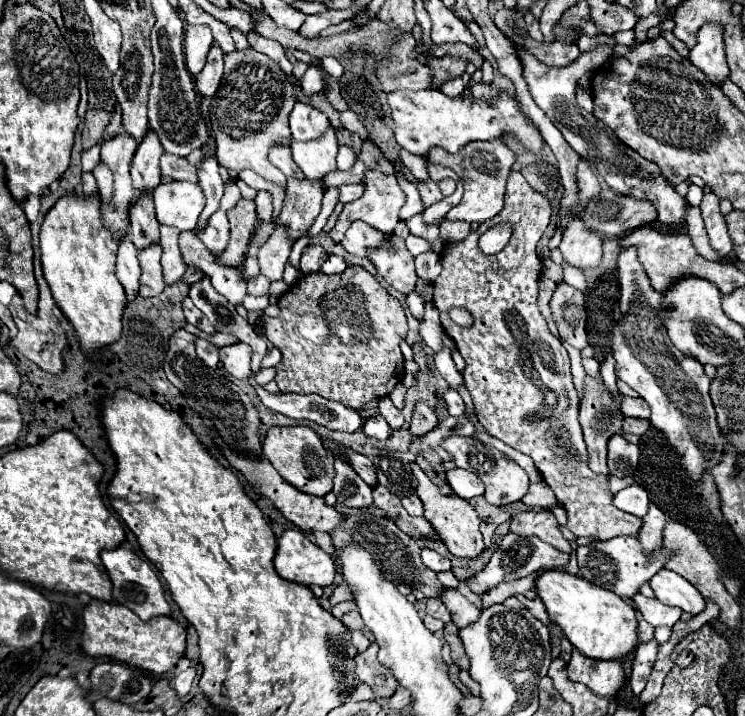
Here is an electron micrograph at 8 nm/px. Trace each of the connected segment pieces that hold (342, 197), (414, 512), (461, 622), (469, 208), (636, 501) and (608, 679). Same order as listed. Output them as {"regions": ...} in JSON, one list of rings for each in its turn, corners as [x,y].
{"regions":[[[[343,184],[337,190],[339,190],[339,202],[341,204],[353,202],[353,200],[357,200],[363,194],[363,186],[361,184]]],[[[415,494],[403,498],[403,508],[405,508],[411,516],[421,516],[421,514],[423,514],[423,502],[421,502]]],[[[447,588],[441,594],[441,600],[449,608],[449,612],[453,614],[453,622],[459,628],[467,628],[467,626],[475,624],[475,620],[479,620],[479,616],[481,616],[481,610],[453,588]]],[[[491,140],[491,142],[471,142],[465,144],[457,154],[449,154],[443,148],[431,148],[429,162],[451,168],[463,182],[465,194],[463,200],[453,206],[447,214],[447,220],[463,220],[463,222],[485,222],[499,214],[503,208],[503,196],[505,196],[505,182],[511,172],[511,166],[515,162],[513,152],[503,144],[503,140]]],[[[633,484],[613,496],[613,506],[623,512],[629,512],[629,514],[643,518],[649,508],[649,496],[647,496],[645,488],[641,488],[639,484]]],[[[573,652],[567,670],[573,682],[583,682],[597,696],[613,698],[625,684],[625,670],[615,660],[587,660],[581,652]]]]}

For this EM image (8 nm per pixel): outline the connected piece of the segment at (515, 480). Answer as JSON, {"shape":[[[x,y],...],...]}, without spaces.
{"shape":[[[447,436],[441,440],[441,448],[449,452],[449,456],[453,458],[455,466],[465,468],[475,472],[481,482],[485,484],[485,500],[495,504],[495,506],[505,506],[511,502],[521,500],[527,494],[529,488],[529,478],[525,474],[525,470],[521,466],[517,466],[513,460],[509,460],[505,454],[501,454],[499,450],[475,440],[475,438],[463,438],[463,436]]]}

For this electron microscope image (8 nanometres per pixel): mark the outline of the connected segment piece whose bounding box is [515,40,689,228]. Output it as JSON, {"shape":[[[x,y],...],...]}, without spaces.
{"shape":[[[611,40],[611,44],[607,44],[607,48],[599,48],[599,50],[593,50],[589,54],[579,54],[575,64],[571,64],[567,68],[545,66],[543,62],[535,60],[535,56],[529,56],[527,48],[519,48],[517,44],[515,44],[515,50],[519,52],[519,60],[523,64],[523,78],[529,84],[529,90],[531,90],[535,104],[561,130],[561,134],[569,142],[569,146],[581,158],[587,158],[615,192],[619,192],[623,196],[631,196],[635,200],[651,202],[657,210],[657,222],[661,226],[675,226],[675,228],[683,226],[685,218],[687,218],[687,210],[689,210],[687,198],[681,196],[675,190],[675,186],[667,184],[667,180],[663,180],[663,174],[659,172],[655,162],[651,162],[651,160],[647,162],[643,156],[635,154],[635,150],[627,148],[615,136],[615,132],[611,132],[611,128],[607,128],[607,124],[603,124],[591,112],[583,110],[577,104],[577,98],[575,98],[577,80],[583,74],[593,74],[595,70],[599,70],[599,66],[603,66],[607,62],[607,58],[613,54],[613,46],[615,46],[615,40]]]}

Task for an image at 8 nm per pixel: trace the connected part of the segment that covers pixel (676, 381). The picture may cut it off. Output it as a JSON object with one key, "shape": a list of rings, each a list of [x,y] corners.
{"shape":[[[637,248],[621,250],[617,258],[617,278],[619,278],[619,290],[621,290],[619,304],[623,312],[621,322],[617,322],[613,328],[613,340],[611,340],[613,358],[617,360],[617,378],[629,384],[643,400],[647,400],[647,404],[651,406],[651,424],[659,428],[667,436],[669,444],[683,456],[683,468],[687,470],[689,478],[699,480],[701,474],[705,470],[711,470],[721,460],[721,454],[723,454],[723,436],[719,432],[715,408],[709,396],[711,378],[707,378],[699,360],[679,352],[679,348],[671,344],[667,336],[667,328],[663,326],[663,318],[661,318],[663,294],[651,288],[649,276],[637,260]]]}

